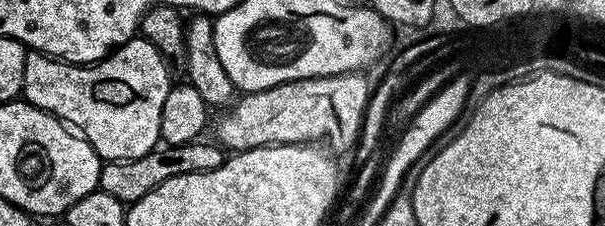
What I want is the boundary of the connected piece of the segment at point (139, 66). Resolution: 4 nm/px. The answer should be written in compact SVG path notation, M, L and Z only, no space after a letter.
M133 38L94 64L66 64L42 52L29 51L22 96L34 107L45 109L49 115L62 118L65 125L73 126L100 155L101 161L107 162L142 158L161 143L162 106L166 103L169 87L170 77L162 54L154 50L150 41Z

